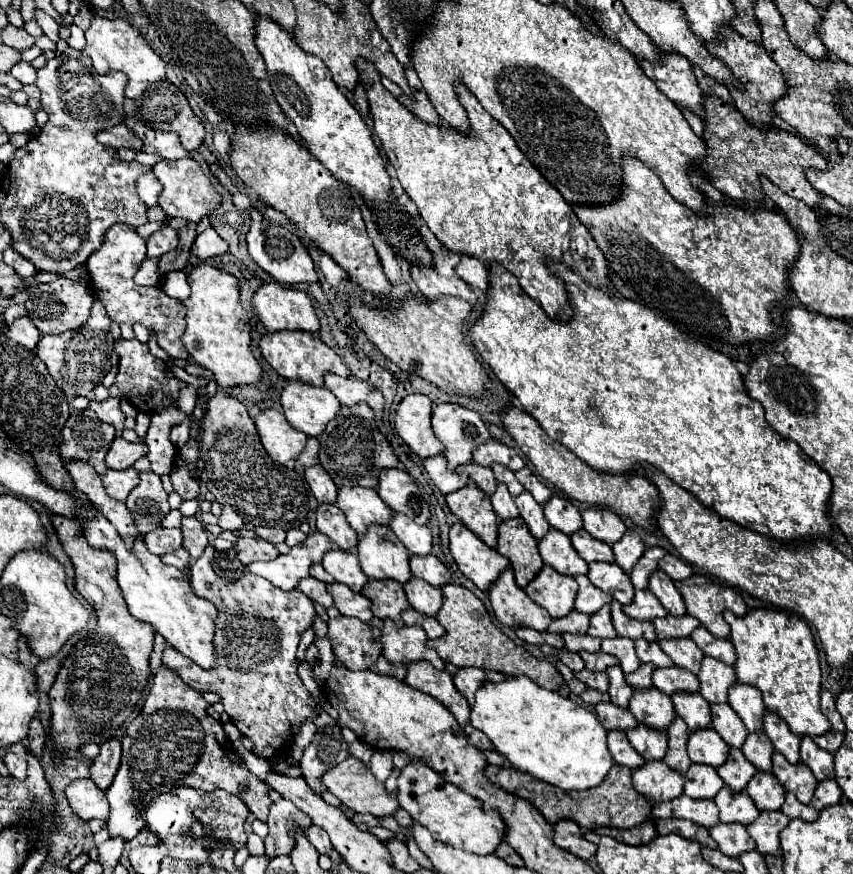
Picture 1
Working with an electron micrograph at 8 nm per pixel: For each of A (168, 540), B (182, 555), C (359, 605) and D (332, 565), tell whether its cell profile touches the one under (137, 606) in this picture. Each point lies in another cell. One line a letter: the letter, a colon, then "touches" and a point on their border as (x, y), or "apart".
A: touches (147, 548)
B: touches (170, 564)
C: apart
D: apart

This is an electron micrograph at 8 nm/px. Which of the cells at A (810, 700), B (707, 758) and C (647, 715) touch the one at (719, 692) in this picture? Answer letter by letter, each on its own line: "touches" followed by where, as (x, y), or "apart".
A: touches (735, 672)
B: apart
C: apart

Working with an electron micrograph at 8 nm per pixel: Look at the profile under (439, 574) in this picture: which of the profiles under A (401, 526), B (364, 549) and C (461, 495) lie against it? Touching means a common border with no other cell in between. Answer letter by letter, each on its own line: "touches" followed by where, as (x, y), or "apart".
A: touches (421, 556)
B: touches (409, 566)
C: apart

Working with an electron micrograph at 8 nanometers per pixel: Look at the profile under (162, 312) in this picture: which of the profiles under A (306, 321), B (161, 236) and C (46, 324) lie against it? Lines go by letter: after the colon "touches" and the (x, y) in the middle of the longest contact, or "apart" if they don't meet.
A: apart
B: touches (146, 248)
C: touches (92, 292)

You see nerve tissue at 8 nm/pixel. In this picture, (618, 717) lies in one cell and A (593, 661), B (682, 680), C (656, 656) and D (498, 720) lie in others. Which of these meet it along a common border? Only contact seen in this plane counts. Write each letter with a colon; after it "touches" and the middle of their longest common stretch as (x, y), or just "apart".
A: apart
B: apart
C: apart
D: touches (601, 723)

